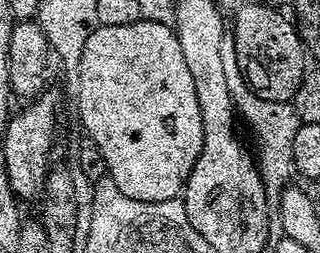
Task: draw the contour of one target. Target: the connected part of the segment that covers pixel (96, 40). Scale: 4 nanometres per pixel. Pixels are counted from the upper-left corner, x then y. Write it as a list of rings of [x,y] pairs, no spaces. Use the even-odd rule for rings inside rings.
[[[145,18],[122,26],[98,24],[92,30],[92,34],[88,34],[88,42],[84,42],[84,54],[80,54],[76,75],[78,75],[78,116],[82,119],[81,131],[90,136],[92,142],[96,142],[96,146],[100,146],[100,154],[104,154],[106,171],[114,179],[116,186],[120,186],[120,190],[128,194],[128,198],[136,198],[140,202],[164,202],[179,199],[183,195],[186,179],[192,166],[196,166],[196,158],[200,158],[200,146],[204,142],[204,126],[200,118],[200,102],[196,102],[192,74],[188,70],[183,52],[180,51],[180,42],[176,38],[173,27]]]

